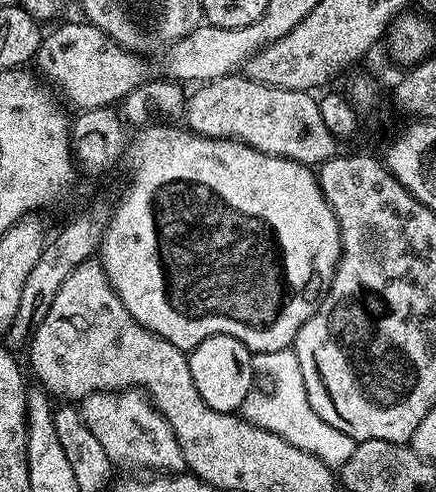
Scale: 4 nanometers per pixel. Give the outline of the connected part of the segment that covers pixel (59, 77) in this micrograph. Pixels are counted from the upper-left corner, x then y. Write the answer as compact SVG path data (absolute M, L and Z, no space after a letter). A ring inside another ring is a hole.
M76 21L59 25L55 26L57 29L49 37L47 34L41 40L34 65L37 65L35 68L42 77L44 72L43 80L61 98L64 96L73 105L73 110L112 107L123 102L127 93L140 88L145 80L144 65L140 62L143 60L133 50L124 49L117 41L111 41L101 29L93 25L79 25Z

